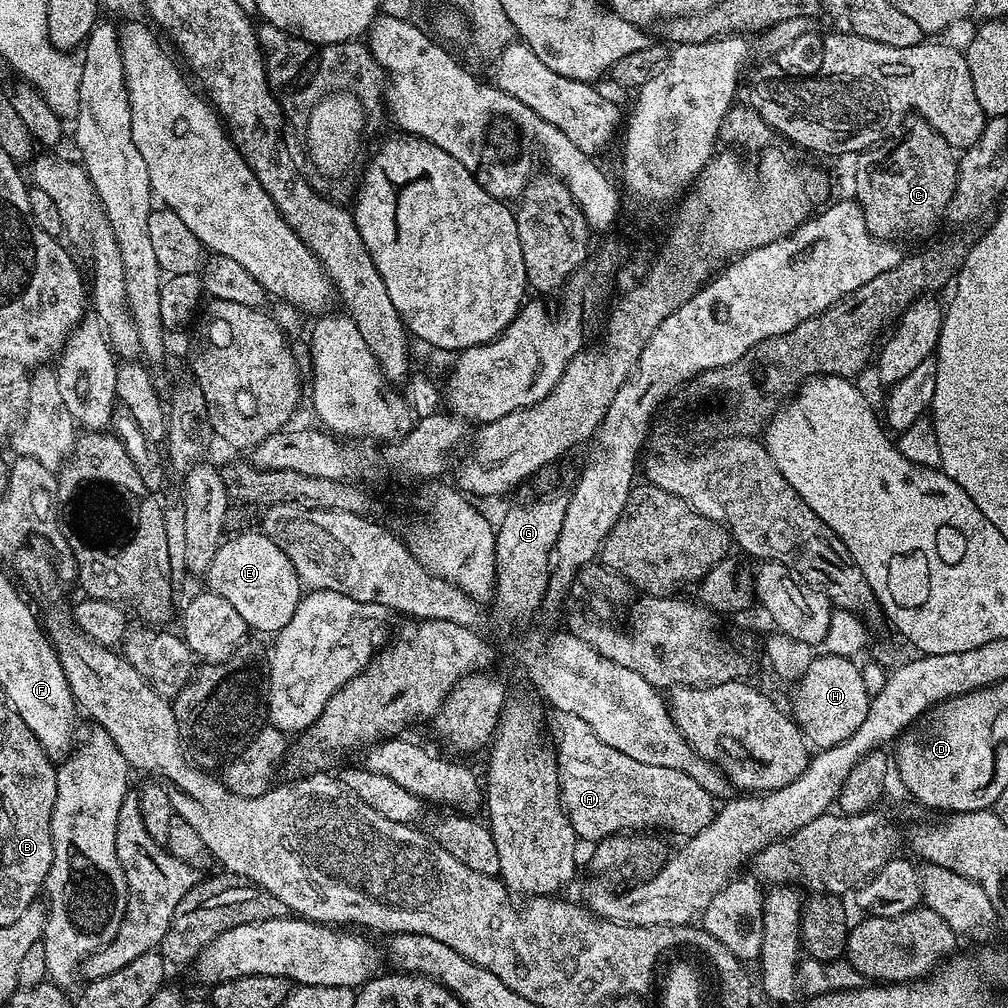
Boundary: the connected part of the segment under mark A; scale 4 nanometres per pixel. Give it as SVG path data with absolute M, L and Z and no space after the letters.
M563 714L555 718L560 735L560 744L555 745L560 800L581 841L599 842L625 830L656 830L652 828L665 828L677 832L680 838L690 838L711 823L718 811L714 797L702 790L690 774L650 766L622 754L622 750L614 750L614 746L606 746L582 718Z

